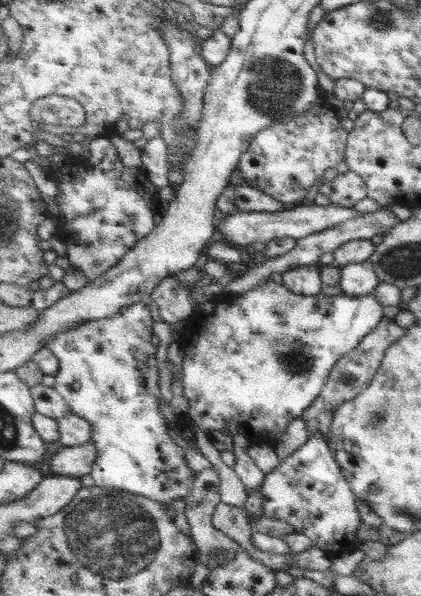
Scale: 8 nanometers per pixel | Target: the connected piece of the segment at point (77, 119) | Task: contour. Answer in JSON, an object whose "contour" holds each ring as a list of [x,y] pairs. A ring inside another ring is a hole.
{"contour":[[[49,95],[33,102],[29,111],[33,121],[45,125],[77,127],[86,122],[86,109],[72,97]]]}

